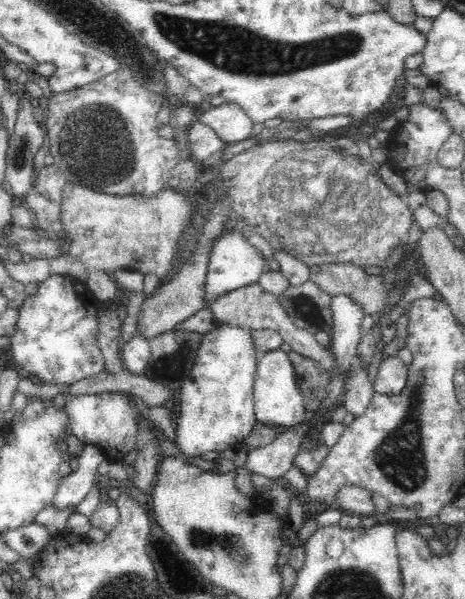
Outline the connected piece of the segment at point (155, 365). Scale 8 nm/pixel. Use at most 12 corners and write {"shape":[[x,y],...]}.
{"shape":[[182,329],[153,338],[144,377],[182,387],[203,335]]}

